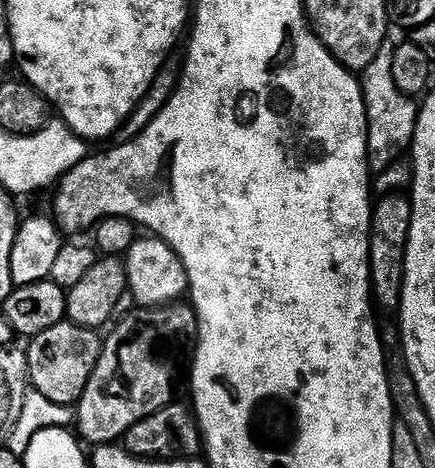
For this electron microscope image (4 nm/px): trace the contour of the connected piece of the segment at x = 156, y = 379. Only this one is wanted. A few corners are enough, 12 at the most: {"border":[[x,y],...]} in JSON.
{"border":[[188,304],[111,327],[74,410],[92,446],[172,405],[198,333]]}

